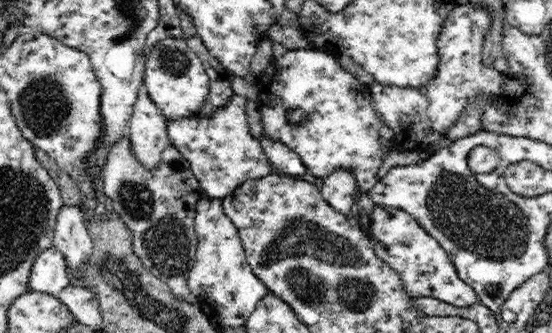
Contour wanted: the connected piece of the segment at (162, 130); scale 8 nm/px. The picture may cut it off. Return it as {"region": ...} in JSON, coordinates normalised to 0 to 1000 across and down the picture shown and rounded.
{"region":[[[255,255],[230,411],[239,426],[250,480],[266,502],[283,502],[293,459],[308,435],[303,366],[292,330],[270,297],[266,258]]]}

